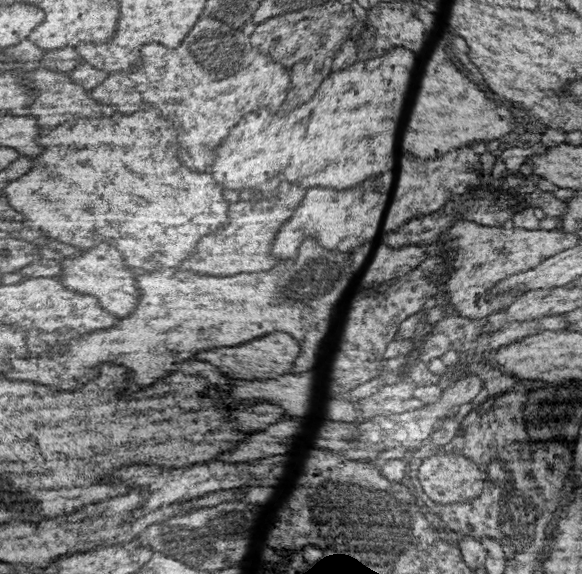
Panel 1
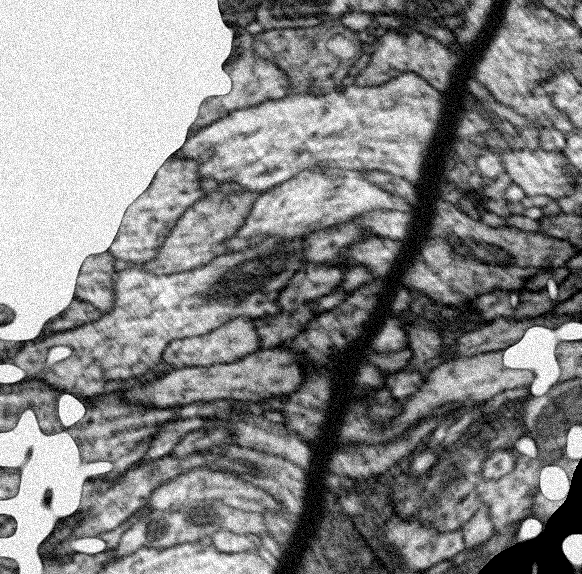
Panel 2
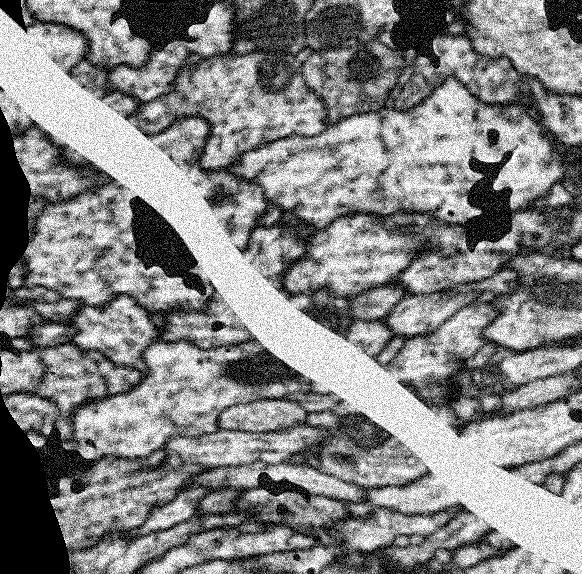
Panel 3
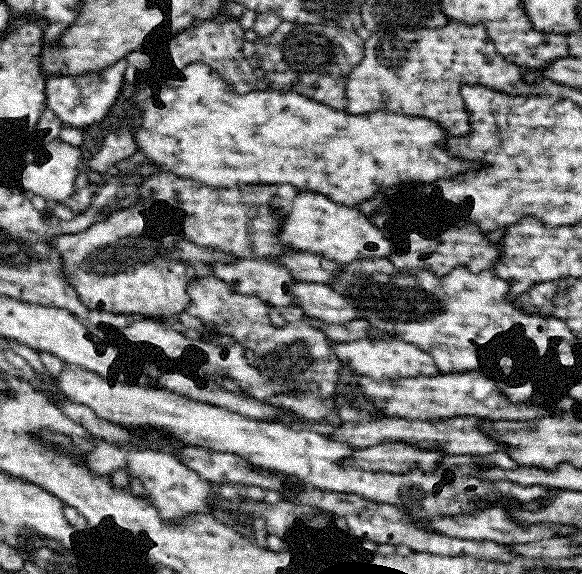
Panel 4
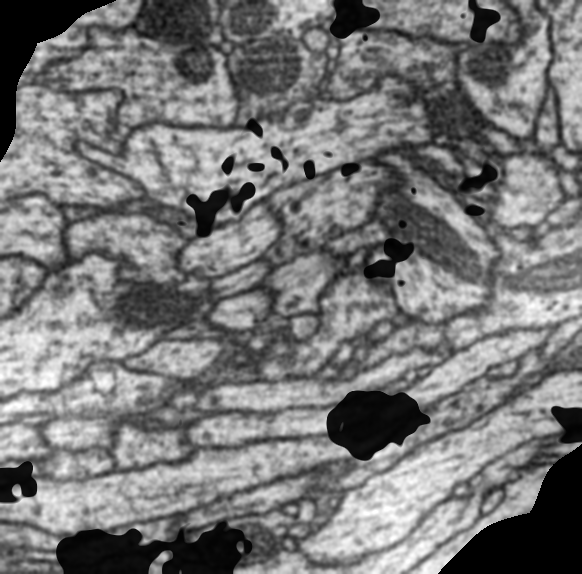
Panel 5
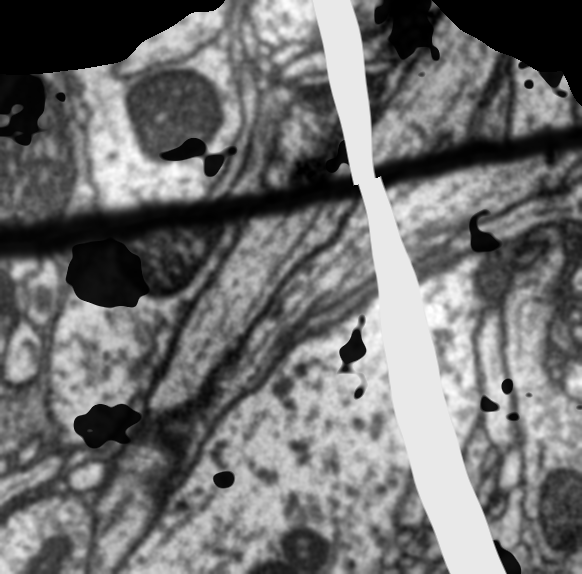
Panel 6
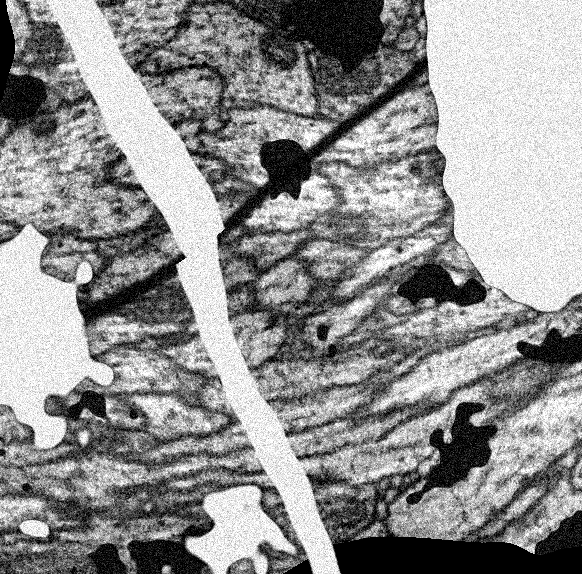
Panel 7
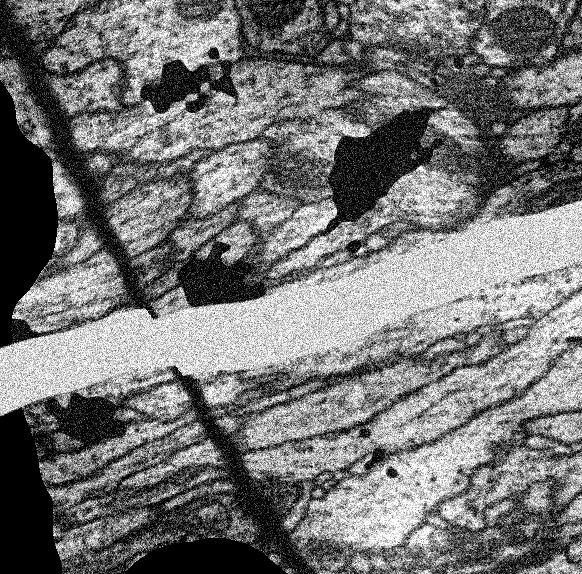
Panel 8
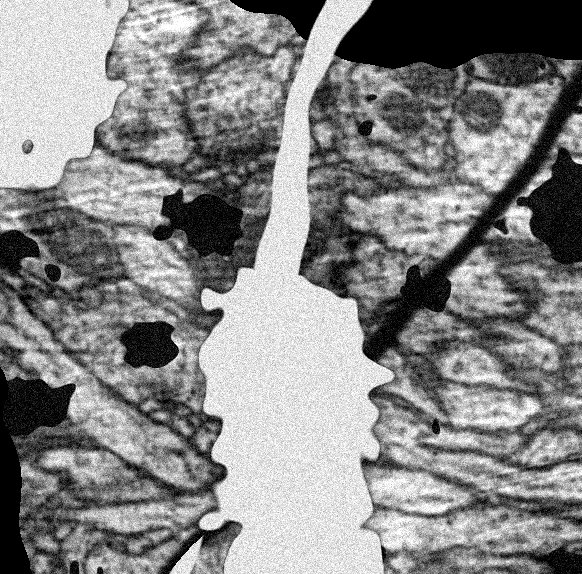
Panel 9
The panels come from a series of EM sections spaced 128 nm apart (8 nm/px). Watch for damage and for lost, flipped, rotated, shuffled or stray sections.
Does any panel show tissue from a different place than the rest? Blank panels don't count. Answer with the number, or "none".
6

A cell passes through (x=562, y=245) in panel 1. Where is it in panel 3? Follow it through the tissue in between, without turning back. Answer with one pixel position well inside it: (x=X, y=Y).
(x=560, y=300)

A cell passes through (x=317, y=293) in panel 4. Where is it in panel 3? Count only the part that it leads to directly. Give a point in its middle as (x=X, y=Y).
(x=365, y=339)

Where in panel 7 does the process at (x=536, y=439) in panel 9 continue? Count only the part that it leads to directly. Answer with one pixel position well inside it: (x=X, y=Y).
(x=169, y=416)

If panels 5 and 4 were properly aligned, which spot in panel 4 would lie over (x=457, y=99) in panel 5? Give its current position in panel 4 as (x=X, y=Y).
(x=129, y=103)

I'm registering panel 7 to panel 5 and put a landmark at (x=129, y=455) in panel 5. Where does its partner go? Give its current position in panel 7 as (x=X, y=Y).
(x=187, y=441)

